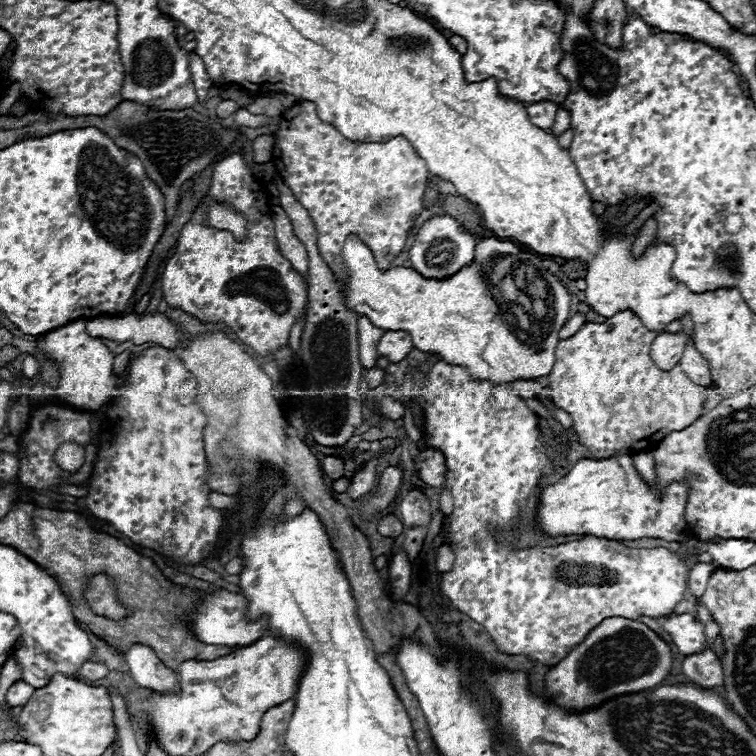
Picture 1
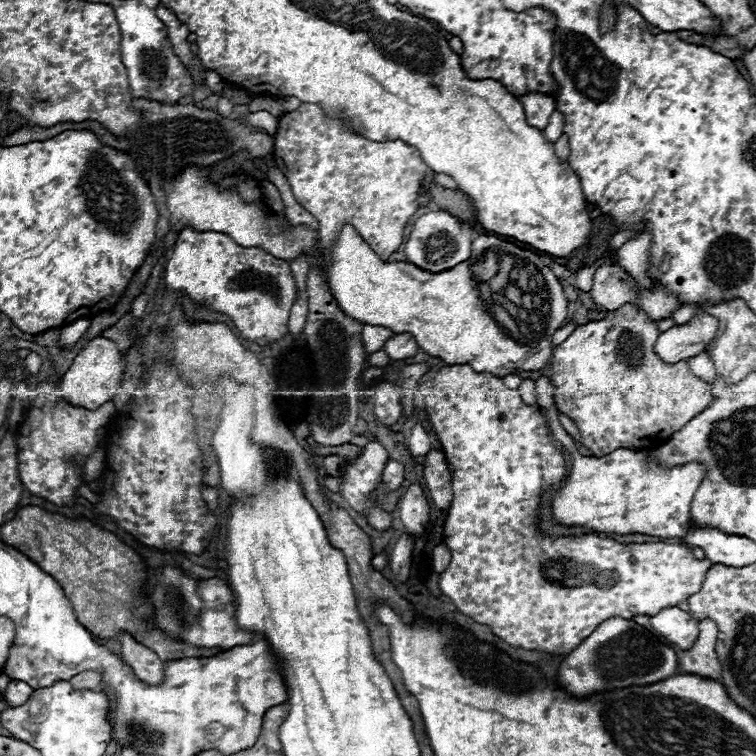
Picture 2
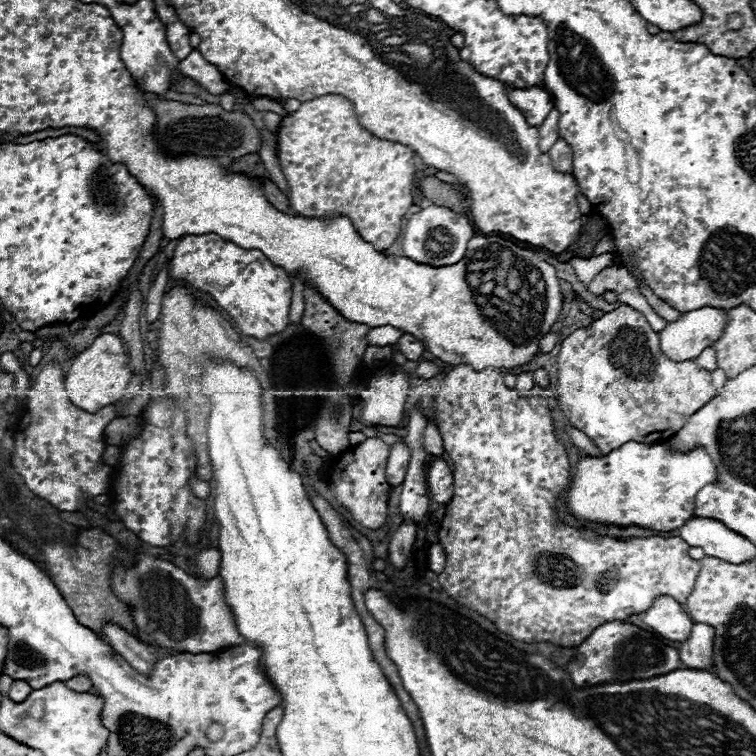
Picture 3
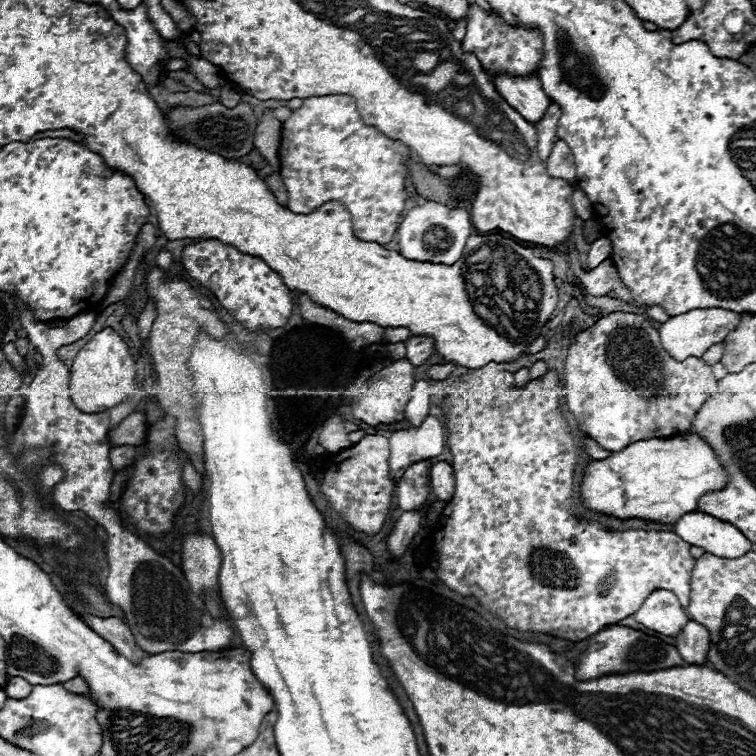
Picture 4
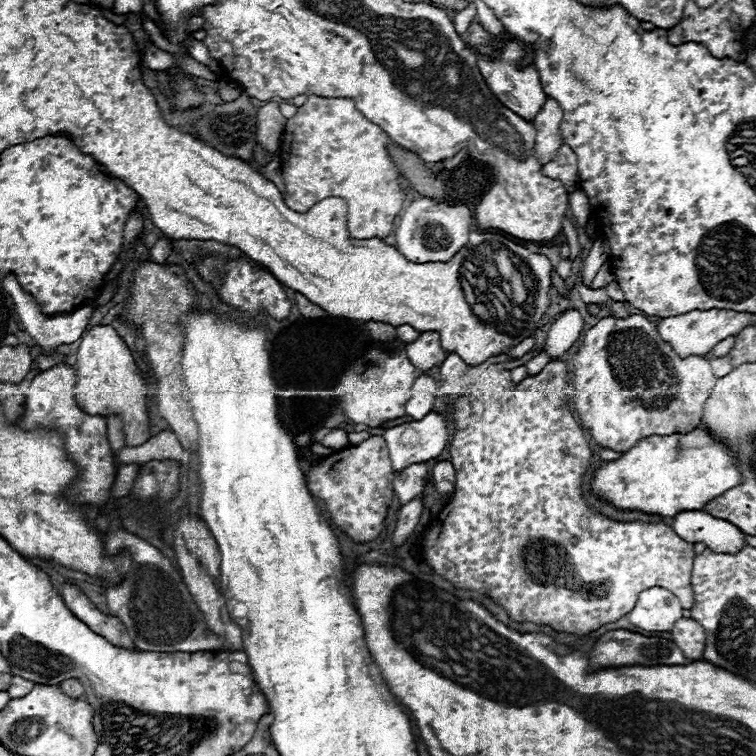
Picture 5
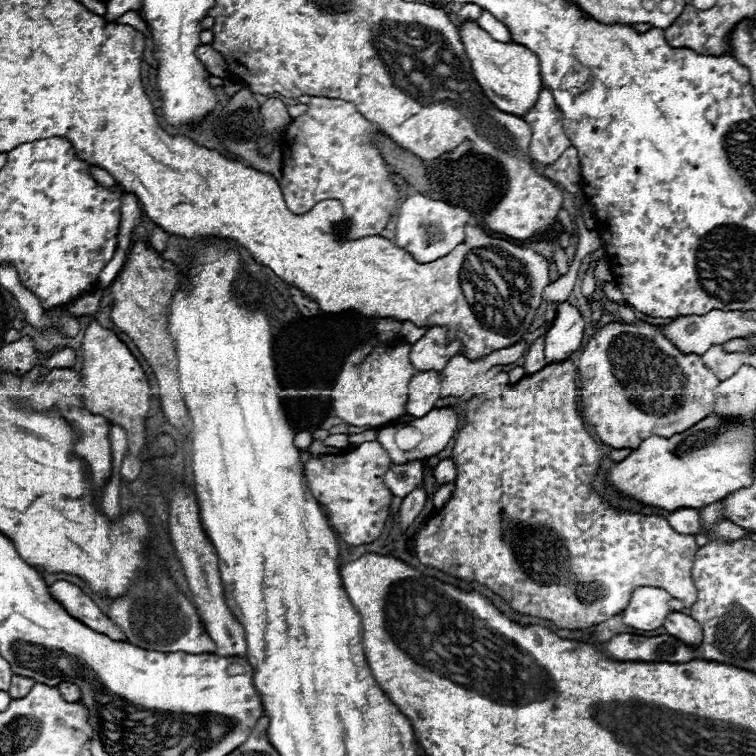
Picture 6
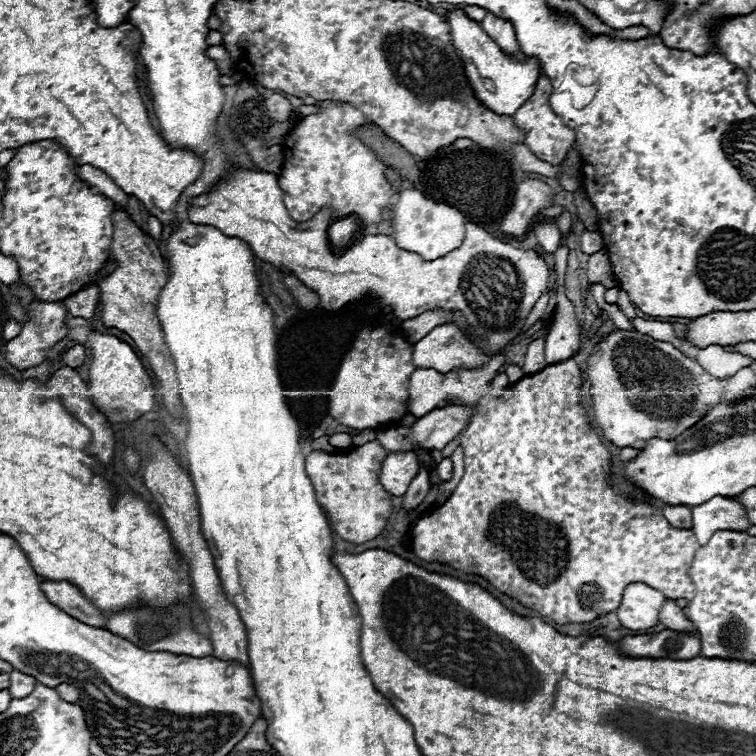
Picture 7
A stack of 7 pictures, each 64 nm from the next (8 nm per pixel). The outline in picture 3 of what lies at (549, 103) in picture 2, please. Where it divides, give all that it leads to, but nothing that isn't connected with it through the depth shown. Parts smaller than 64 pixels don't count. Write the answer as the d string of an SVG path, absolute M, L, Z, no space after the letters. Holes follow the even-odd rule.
M504 84L504 90L508 94L508 100L516 108L520 108L520 112L524 114L524 118L530 126L540 126L546 120L548 112L554 108L552 96L540 86L510 88L508 84Z

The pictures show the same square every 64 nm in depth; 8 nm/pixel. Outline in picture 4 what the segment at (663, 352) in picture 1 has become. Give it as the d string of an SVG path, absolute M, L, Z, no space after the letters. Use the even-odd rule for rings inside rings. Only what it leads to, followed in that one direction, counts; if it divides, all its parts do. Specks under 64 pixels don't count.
M696 308L680 316L672 316L666 322L660 324L658 332L662 338L662 346L676 358L676 360L686 360L690 356L702 356L712 344L722 342L728 332L732 332L740 324L740 314L722 310L722 308Z

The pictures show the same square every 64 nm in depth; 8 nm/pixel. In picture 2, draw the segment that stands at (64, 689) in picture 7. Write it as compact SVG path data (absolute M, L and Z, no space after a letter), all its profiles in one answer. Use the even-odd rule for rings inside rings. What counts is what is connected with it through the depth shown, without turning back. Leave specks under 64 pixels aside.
M86 670L86 672L80 672L80 674L76 674L74 678L70 678L70 684L72 684L76 690L98 690L100 674Z

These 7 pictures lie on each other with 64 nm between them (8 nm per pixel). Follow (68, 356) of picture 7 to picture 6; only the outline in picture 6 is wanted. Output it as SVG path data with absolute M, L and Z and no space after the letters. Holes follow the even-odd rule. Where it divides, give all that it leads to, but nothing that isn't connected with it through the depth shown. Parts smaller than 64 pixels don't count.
M63 348L55 351L44 362L44 366L49 370L53 368L72 367L76 362L76 352L71 348Z

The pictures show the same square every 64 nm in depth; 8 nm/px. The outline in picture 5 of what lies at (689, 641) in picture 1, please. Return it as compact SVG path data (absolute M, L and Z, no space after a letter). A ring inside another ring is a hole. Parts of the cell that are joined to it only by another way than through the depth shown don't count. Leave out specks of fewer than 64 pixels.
M654 586L648 590L642 590L638 594L638 600L632 608L632 612L626 614L626 618L648 632L662 632L670 630L678 618L684 616L684 610L674 594L668 590Z

